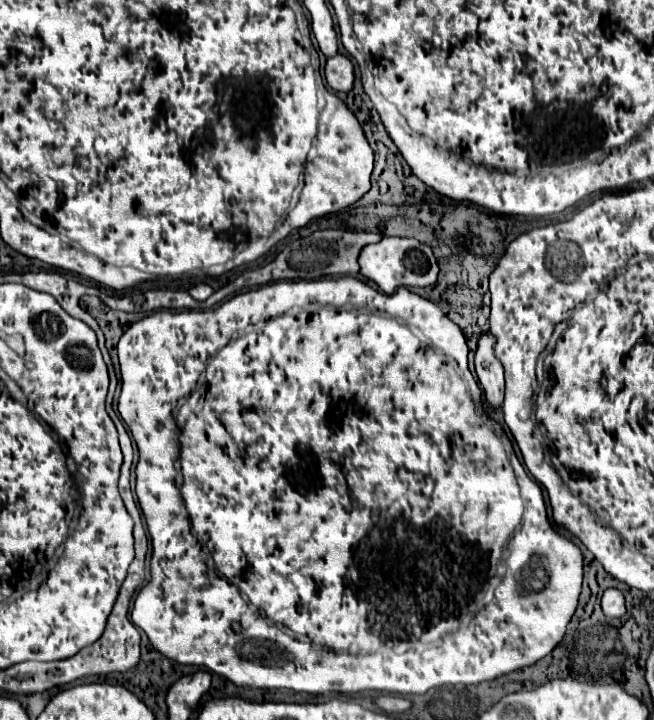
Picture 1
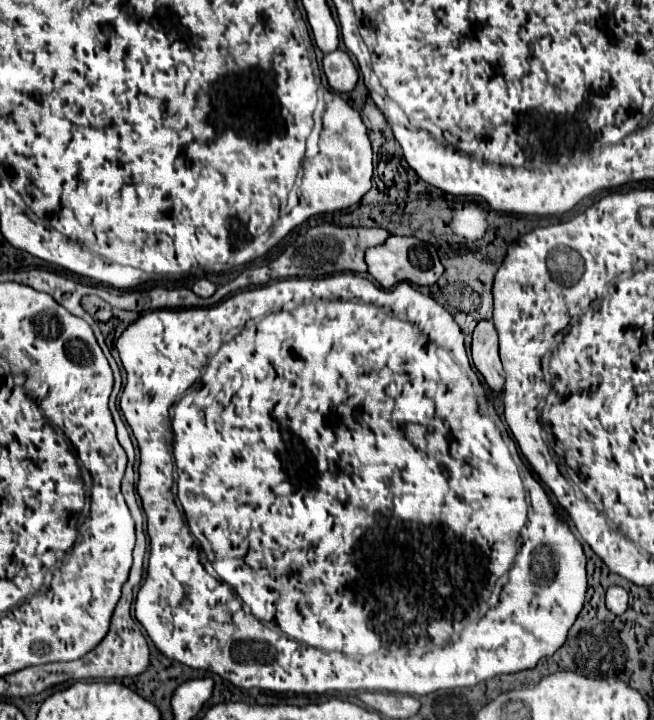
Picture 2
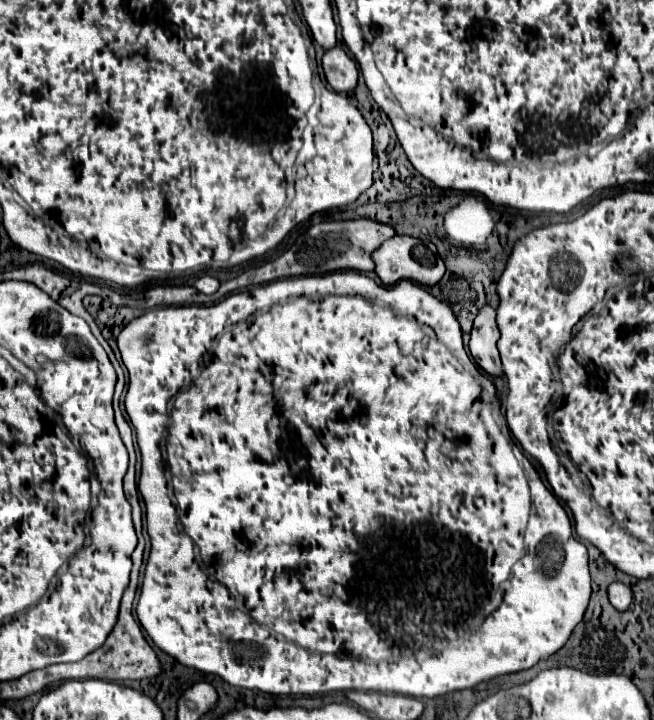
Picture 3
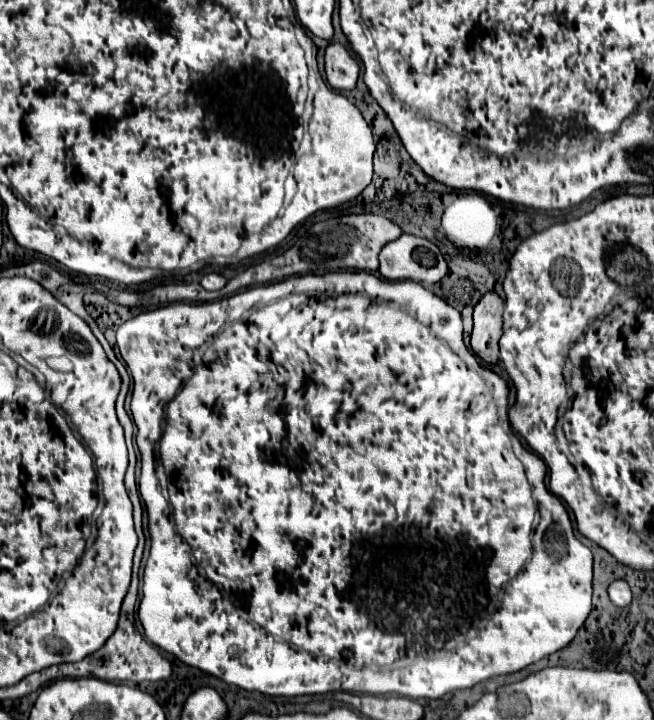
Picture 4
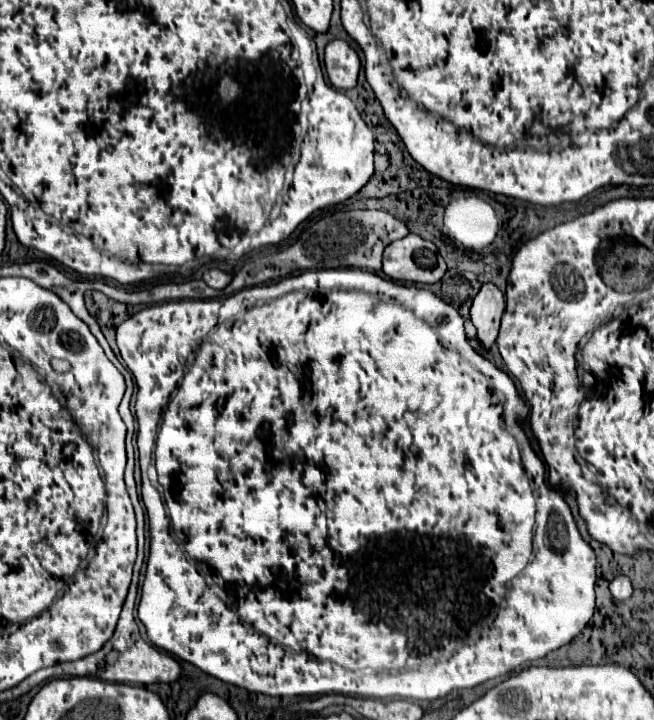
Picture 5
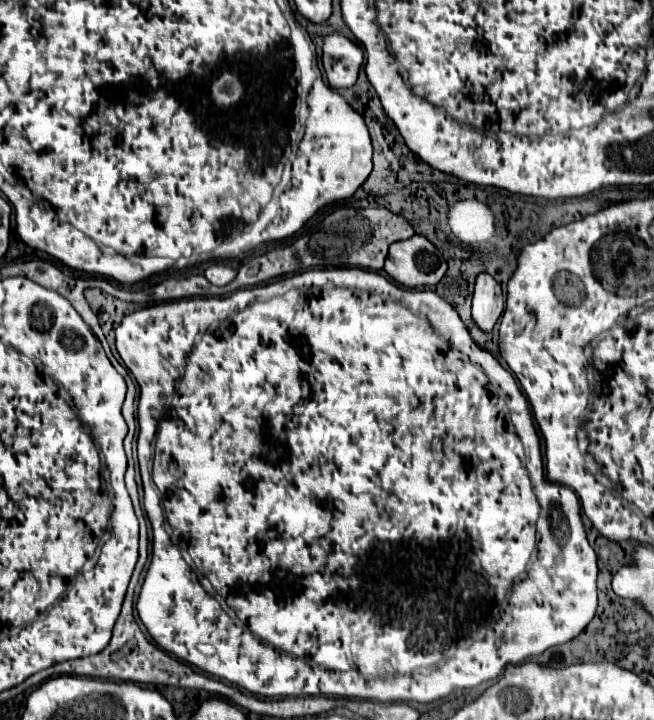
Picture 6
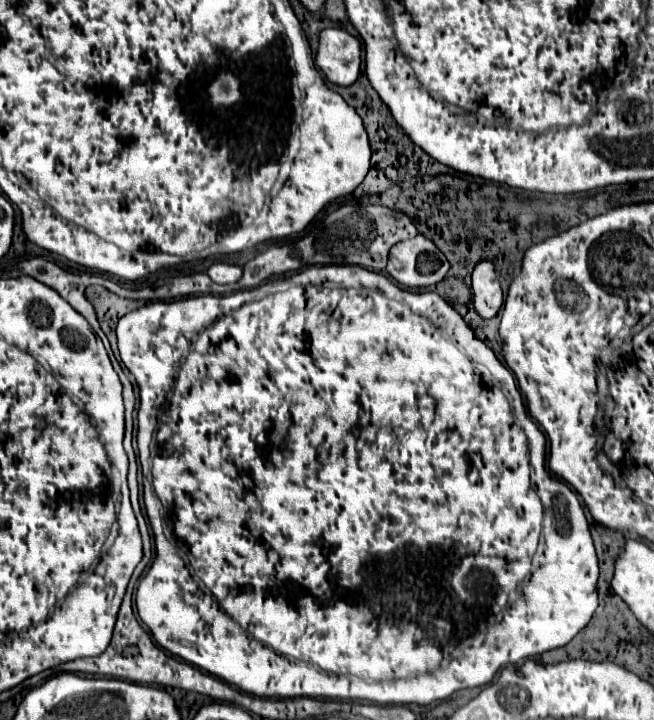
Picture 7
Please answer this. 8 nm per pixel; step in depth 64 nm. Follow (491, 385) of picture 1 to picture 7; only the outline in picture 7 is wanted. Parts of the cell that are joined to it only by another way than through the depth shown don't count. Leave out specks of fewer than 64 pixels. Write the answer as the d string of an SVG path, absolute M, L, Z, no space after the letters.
M478 262L472 274L472 290L474 290L474 310L482 320L492 320L502 304L504 294L500 282L496 278L492 262Z

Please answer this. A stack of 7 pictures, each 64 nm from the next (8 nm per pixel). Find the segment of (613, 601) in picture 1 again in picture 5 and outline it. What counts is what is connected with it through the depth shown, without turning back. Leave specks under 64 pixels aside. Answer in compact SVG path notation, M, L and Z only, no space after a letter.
M616 576L612 582L610 582L610 592L614 596L614 600L618 602L624 602L632 596L632 584L626 576Z

